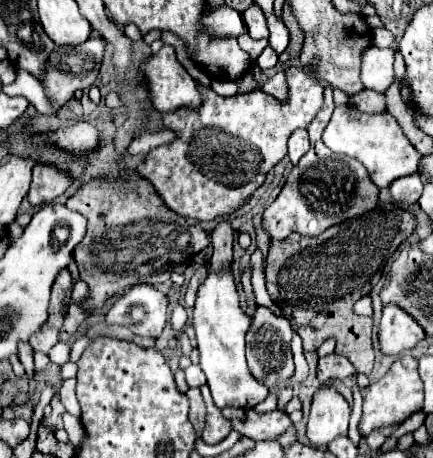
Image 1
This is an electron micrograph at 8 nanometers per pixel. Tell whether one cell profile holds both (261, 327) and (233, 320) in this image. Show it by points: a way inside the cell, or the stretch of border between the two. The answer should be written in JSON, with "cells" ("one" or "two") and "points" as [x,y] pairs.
{"cells":"two","points":[[253,318],[250,329],[245,337],[247,365],[252,376],[269,387]]}

